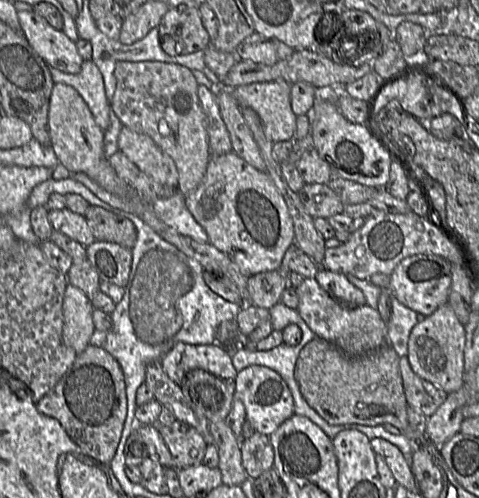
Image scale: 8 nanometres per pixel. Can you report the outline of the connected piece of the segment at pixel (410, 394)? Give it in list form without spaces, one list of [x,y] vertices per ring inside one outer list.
[[[407,356],[400,358],[399,369],[409,407],[420,410],[429,418],[446,400],[448,393],[415,374]]]

